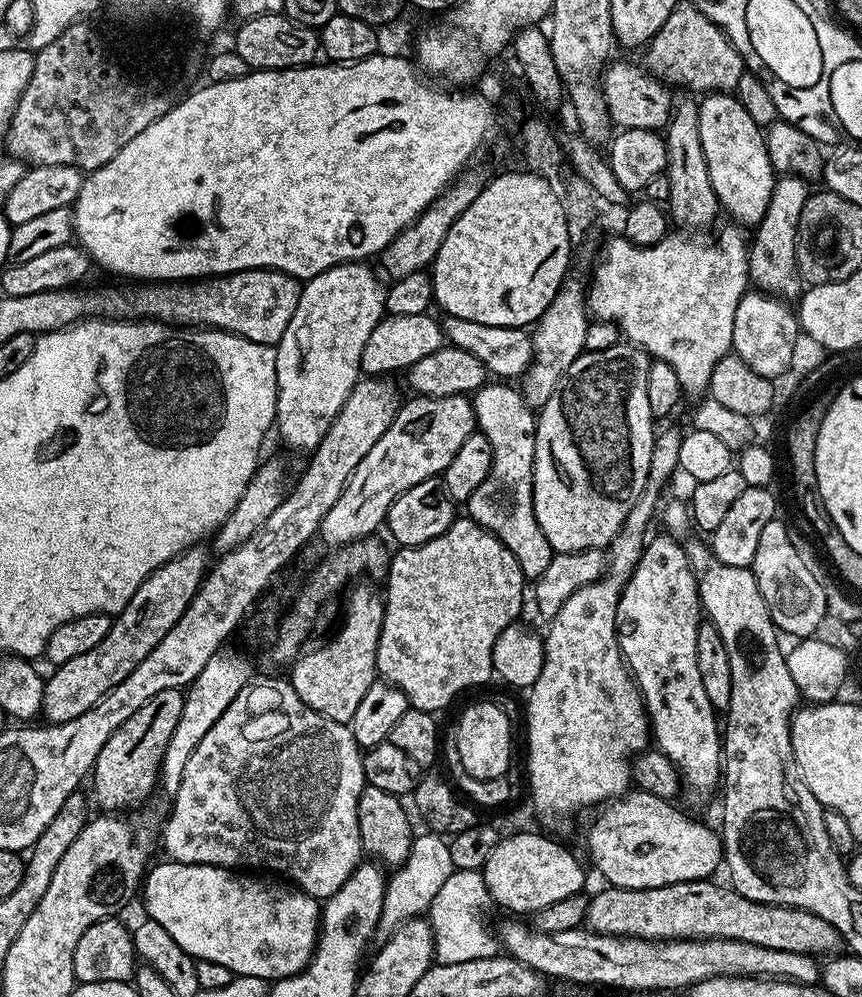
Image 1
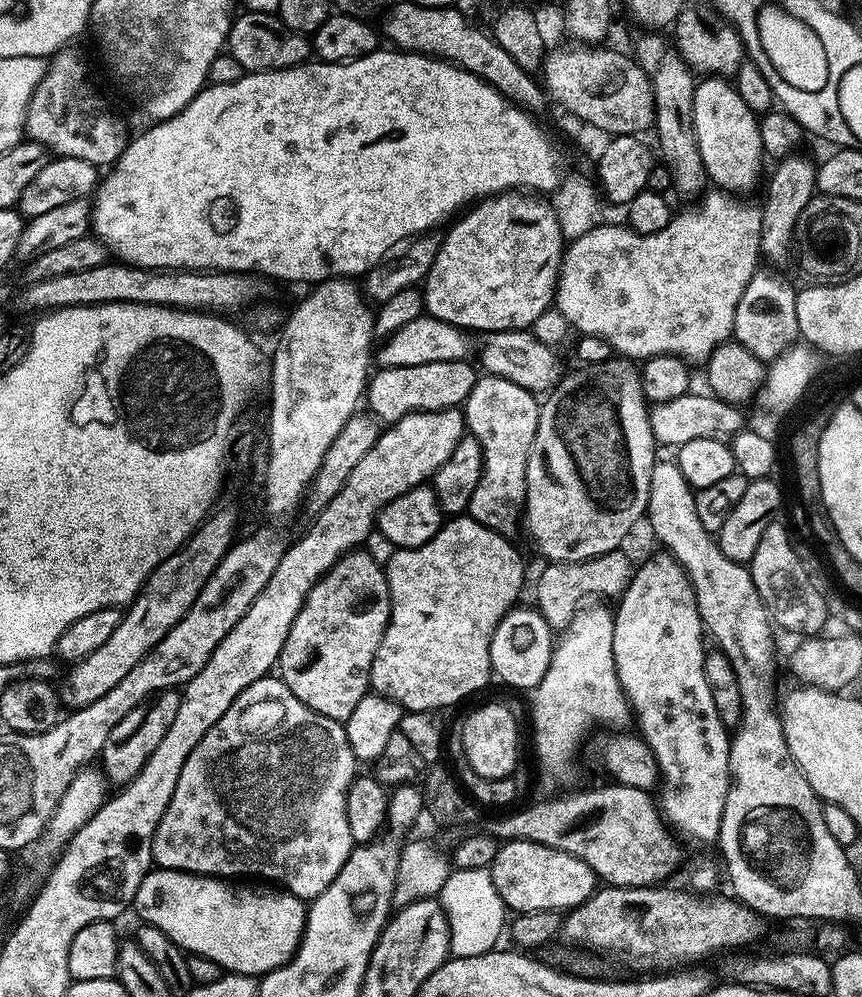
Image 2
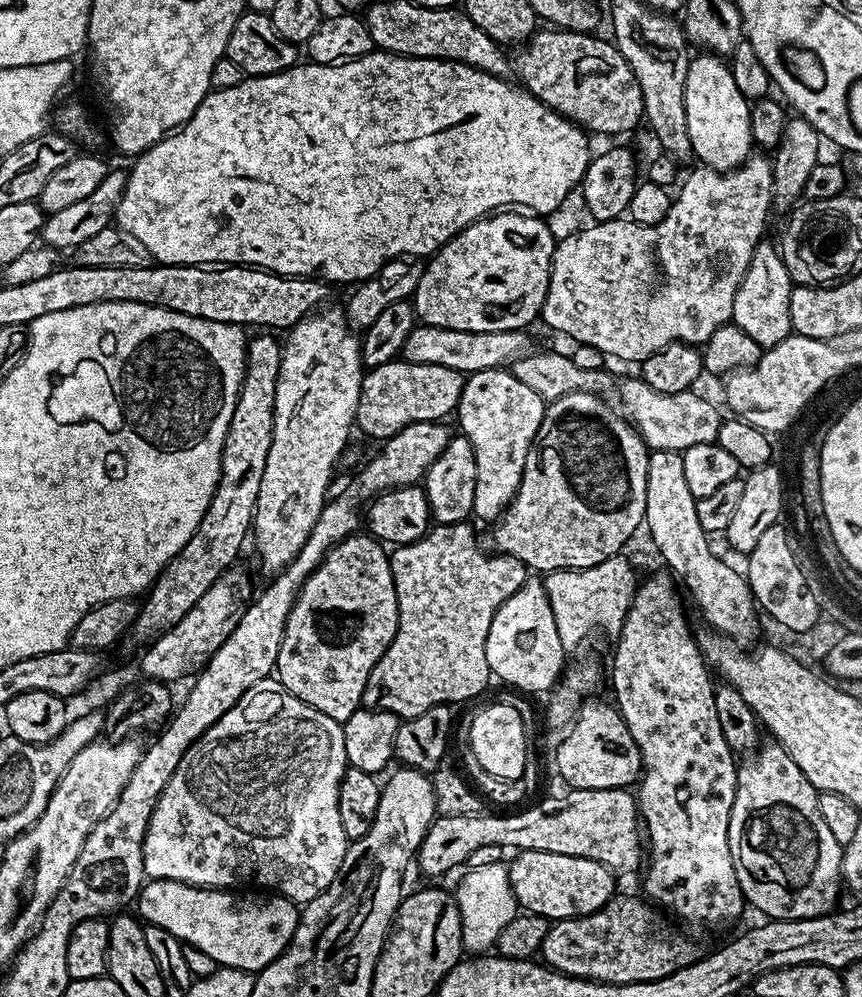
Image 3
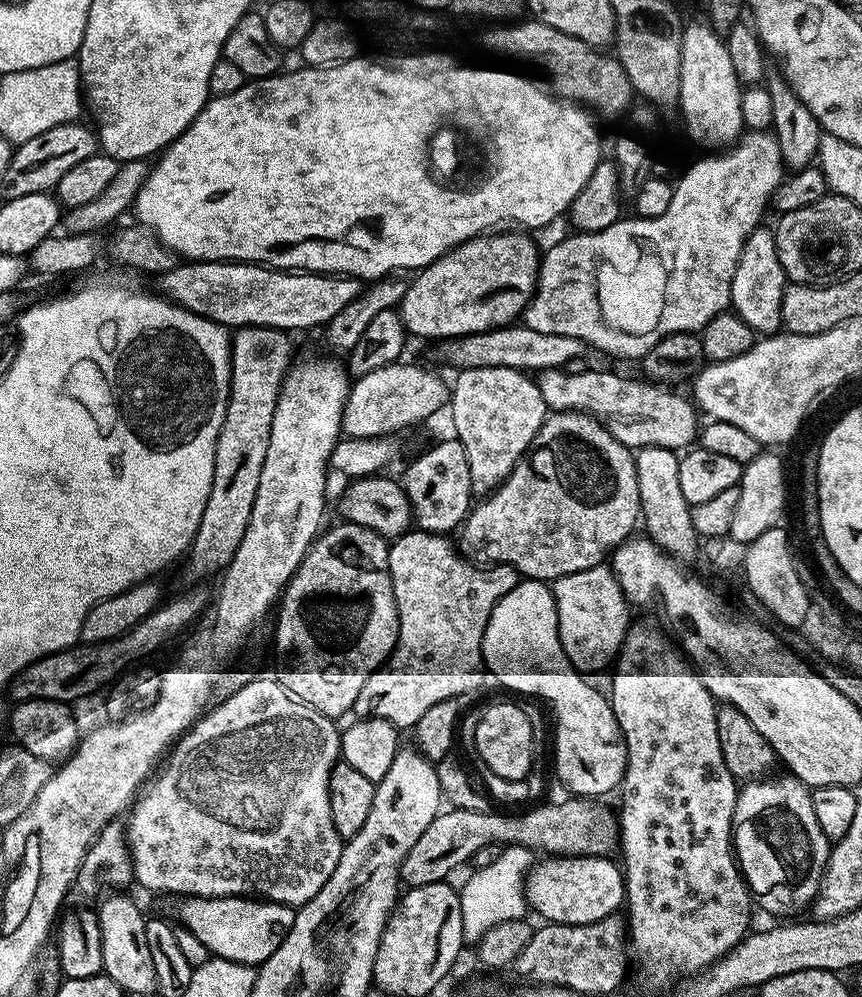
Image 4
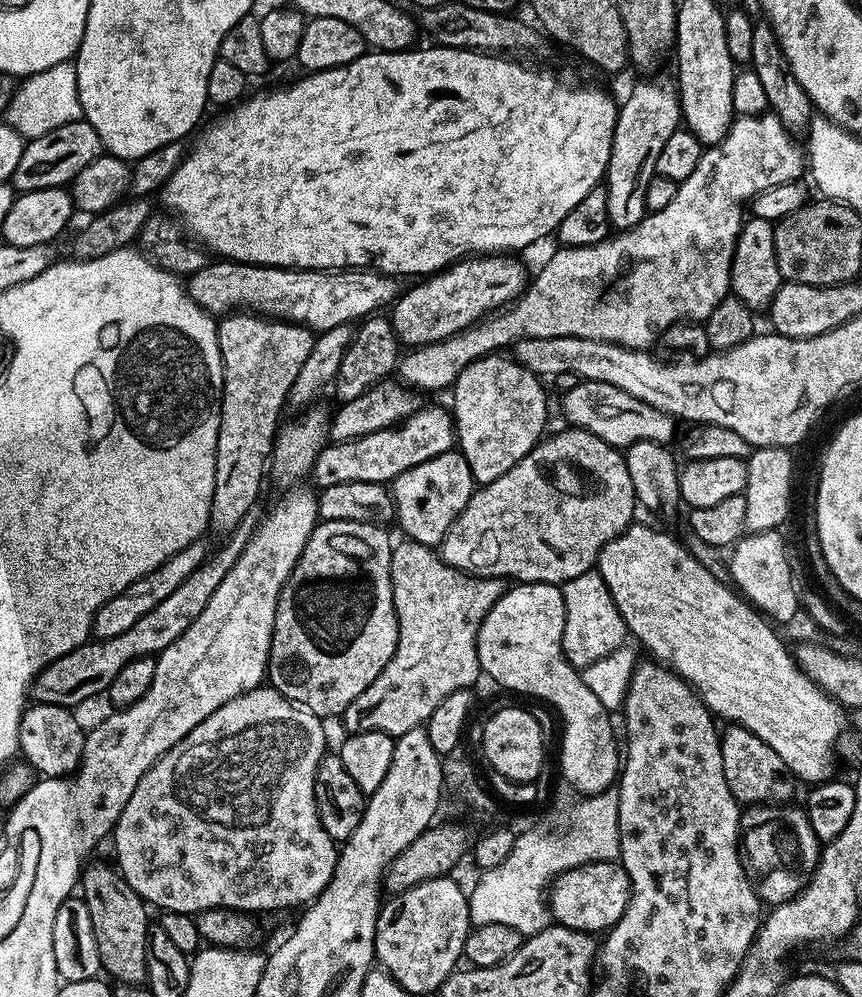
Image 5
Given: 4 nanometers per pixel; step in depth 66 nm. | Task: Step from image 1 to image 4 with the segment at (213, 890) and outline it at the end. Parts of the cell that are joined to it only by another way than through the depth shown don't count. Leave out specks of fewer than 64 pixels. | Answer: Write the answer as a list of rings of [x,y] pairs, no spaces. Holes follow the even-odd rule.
[[[190,896],[179,901],[180,920],[179,923],[187,928],[202,946],[208,948],[213,957],[239,964],[251,964],[259,966],[282,946],[282,942],[288,936],[289,930],[294,926],[295,911],[289,905],[276,904],[273,900],[262,900],[251,896],[215,896],[214,898],[202,898],[201,896]]]

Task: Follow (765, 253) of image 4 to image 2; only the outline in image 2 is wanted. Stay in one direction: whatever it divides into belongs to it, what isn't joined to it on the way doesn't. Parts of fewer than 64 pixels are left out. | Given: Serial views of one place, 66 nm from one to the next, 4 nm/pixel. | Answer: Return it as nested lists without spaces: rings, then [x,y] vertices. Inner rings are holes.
[[[758,270],[753,274],[746,290],[742,290],[742,298],[738,298],[738,306],[734,310],[732,336],[742,346],[746,346],[746,350],[750,350],[754,358],[771,362],[793,347],[801,339],[801,335],[796,305],[797,289],[791,288],[776,273],[779,271],[764,271]]]

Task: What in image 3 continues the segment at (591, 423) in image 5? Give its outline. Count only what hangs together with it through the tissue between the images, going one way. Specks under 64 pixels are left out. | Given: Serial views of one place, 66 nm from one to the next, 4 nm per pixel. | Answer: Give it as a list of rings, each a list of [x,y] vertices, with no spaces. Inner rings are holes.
[[[534,350],[526,358],[514,362],[510,371],[518,382],[530,386],[534,394],[538,394],[551,402],[562,398],[571,392],[593,392],[608,402],[616,402],[619,398],[624,403],[622,415],[637,434],[644,439],[644,443],[652,450],[670,450],[671,452],[684,453],[690,446],[711,444],[715,441],[722,423],[722,415],[704,396],[699,396],[696,390],[679,392],[678,394],[658,394],[658,390],[650,390],[646,382],[635,375],[619,380],[611,376],[604,368],[582,370],[574,366],[571,355],[560,352],[540,352]]]

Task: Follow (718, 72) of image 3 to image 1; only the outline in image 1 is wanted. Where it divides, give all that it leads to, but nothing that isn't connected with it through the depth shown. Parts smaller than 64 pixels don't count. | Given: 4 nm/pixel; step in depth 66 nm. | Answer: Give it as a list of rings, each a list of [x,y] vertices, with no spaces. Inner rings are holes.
[[[713,92],[699,101],[700,117],[698,118],[698,134],[702,134],[702,151],[706,154],[706,170],[710,170],[710,186],[714,186],[714,194],[720,200],[720,207],[729,212],[731,219],[740,226],[755,226],[766,214],[766,206],[770,206],[770,194],[774,190],[778,173],[772,169],[770,154],[766,150],[764,132],[755,124],[746,108],[735,94]]]

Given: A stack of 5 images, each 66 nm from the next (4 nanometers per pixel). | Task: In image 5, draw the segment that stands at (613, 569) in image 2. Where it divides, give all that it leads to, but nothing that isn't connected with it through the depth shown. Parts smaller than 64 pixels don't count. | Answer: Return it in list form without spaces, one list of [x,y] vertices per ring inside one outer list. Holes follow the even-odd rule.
[[[599,571],[580,574],[561,585],[564,606],[563,654],[577,670],[623,647],[628,631],[621,612]]]

